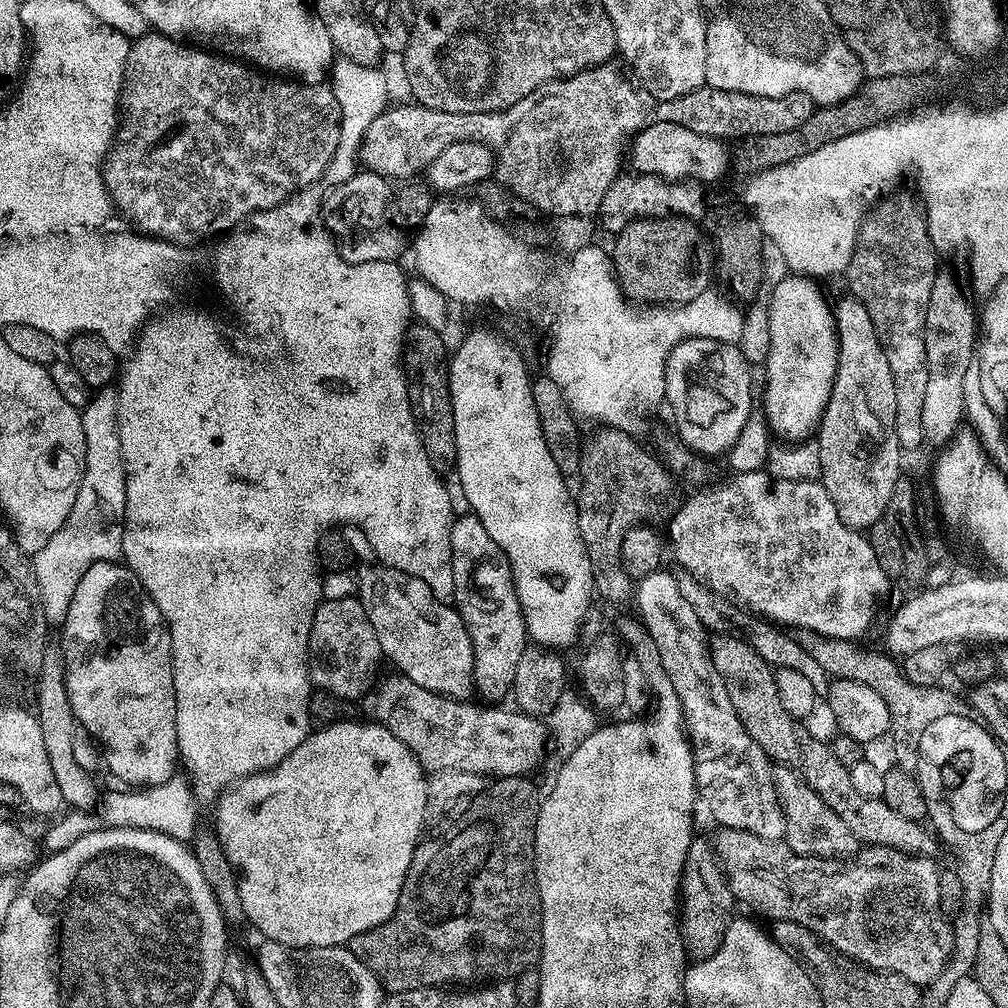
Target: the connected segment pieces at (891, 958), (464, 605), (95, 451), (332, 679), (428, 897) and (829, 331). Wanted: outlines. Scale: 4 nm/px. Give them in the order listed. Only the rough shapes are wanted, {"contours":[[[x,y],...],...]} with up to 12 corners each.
{"contours":[[[720,828],[730,892],[843,959],[927,986],[952,956],[940,877],[873,847],[837,876]],[[477,516],[450,530],[454,608],[485,701],[526,647],[512,567]],[[117,389],[80,412],[84,467],[68,520],[31,557],[49,621],[84,571],[119,561]],[[355,595],[321,599],[308,631],[308,675],[359,701],[380,643]],[[527,775],[347,942],[385,993],[540,962]],[[808,280],[772,292],[762,415],[811,437],[836,377],[830,304]]]}

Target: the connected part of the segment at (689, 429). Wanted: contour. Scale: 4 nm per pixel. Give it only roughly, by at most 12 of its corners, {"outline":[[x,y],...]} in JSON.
{"outline":[[685,339],[679,442],[723,457],[754,412],[737,345]]}

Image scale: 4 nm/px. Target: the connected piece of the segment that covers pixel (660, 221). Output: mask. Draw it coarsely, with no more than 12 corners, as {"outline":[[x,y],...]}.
{"outline":[[629,220],[610,248],[615,277],[643,301],[689,302],[689,230]]}

